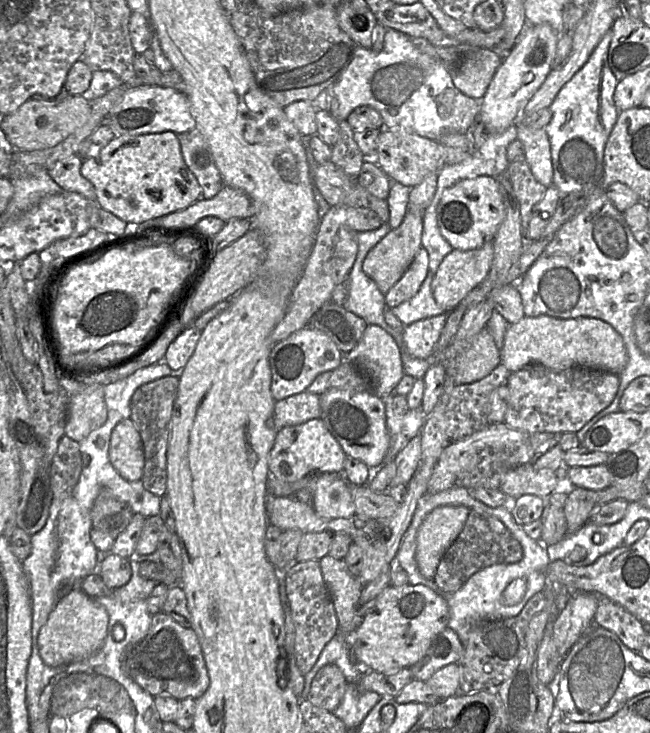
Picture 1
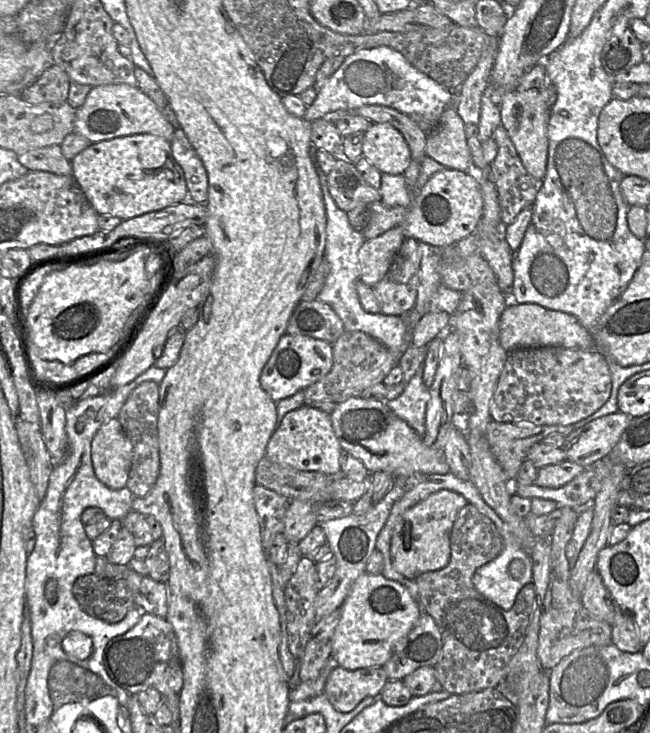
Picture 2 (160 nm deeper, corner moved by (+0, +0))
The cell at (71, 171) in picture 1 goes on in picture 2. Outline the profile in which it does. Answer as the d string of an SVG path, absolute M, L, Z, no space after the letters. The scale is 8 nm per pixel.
M60 145L27 151L18 155L18 160L29 171L43 171L64 176L72 175L71 161L64 157Z

